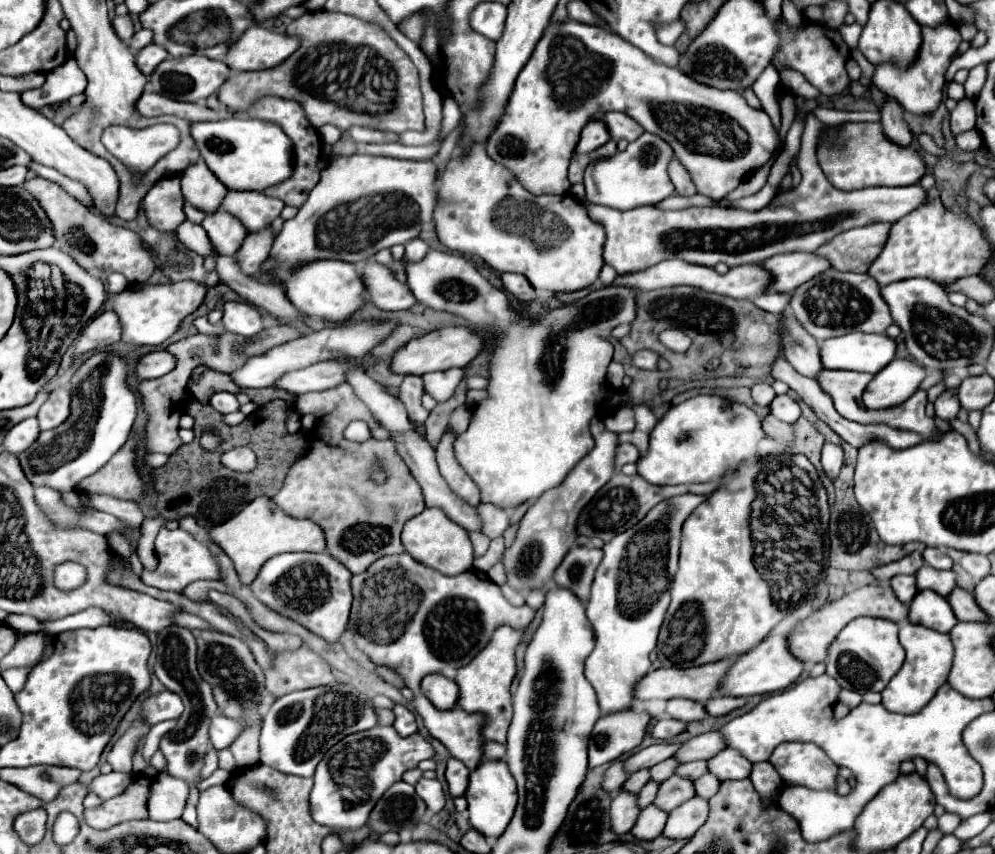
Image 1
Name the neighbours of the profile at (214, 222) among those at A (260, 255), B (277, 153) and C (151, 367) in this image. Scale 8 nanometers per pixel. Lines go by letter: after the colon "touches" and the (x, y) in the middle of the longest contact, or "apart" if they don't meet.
A: touches (241, 244)
B: apart
C: apart

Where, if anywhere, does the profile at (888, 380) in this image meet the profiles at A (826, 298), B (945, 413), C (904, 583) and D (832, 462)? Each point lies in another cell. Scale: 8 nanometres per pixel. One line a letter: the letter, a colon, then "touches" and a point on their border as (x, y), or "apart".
A: apart
B: apart
C: apart
D: apart

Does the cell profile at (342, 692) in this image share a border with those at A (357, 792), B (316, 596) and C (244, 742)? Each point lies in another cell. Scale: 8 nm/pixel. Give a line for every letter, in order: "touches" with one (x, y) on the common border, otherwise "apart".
A: touches (337, 742)
B: apart
C: touches (258, 739)

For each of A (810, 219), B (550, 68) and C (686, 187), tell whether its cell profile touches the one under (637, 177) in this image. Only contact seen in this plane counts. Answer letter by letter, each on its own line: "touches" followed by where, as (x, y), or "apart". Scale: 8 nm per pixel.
A: touches (612, 207)
B: touches (663, 139)
C: touches (669, 175)

